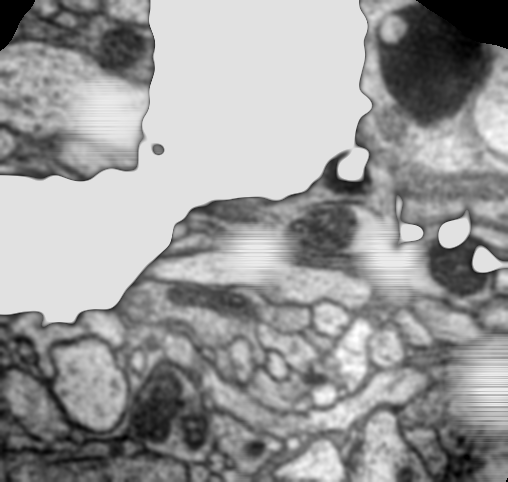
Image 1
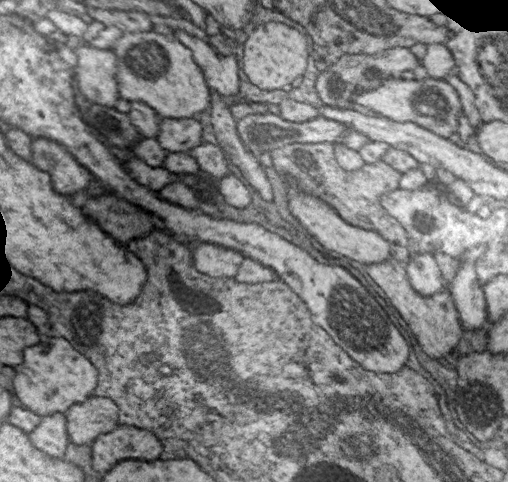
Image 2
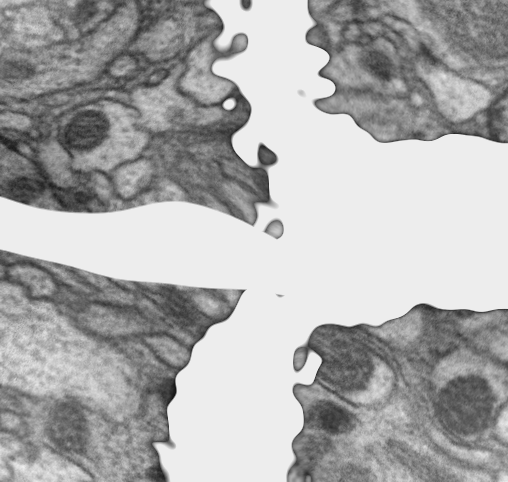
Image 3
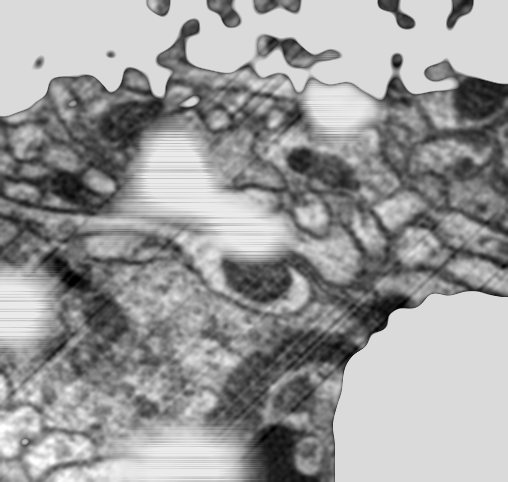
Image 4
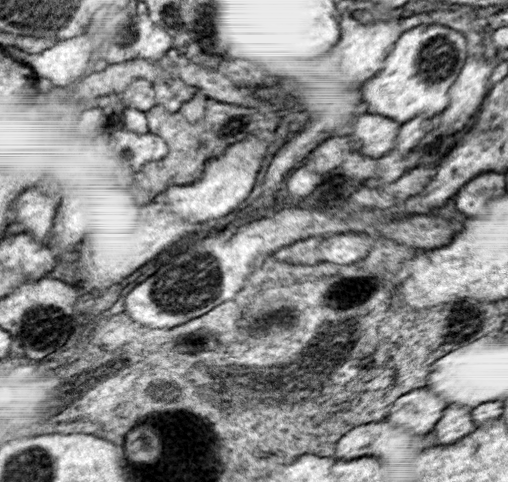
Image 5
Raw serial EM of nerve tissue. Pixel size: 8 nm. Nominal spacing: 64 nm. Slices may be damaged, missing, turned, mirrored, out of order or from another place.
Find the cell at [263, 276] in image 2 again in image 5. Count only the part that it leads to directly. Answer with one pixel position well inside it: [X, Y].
[306, 252]

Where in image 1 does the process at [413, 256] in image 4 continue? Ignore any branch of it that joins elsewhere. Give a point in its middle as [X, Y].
[414, 333]

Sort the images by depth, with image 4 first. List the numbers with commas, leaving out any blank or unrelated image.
4, 2, 5, 3, 1

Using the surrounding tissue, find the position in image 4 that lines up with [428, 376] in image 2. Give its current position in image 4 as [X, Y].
[338, 302]

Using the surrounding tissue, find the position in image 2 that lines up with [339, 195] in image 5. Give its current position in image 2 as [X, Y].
[203, 199]

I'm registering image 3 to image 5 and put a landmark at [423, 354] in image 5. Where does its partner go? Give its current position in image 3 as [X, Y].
[100, 462]

